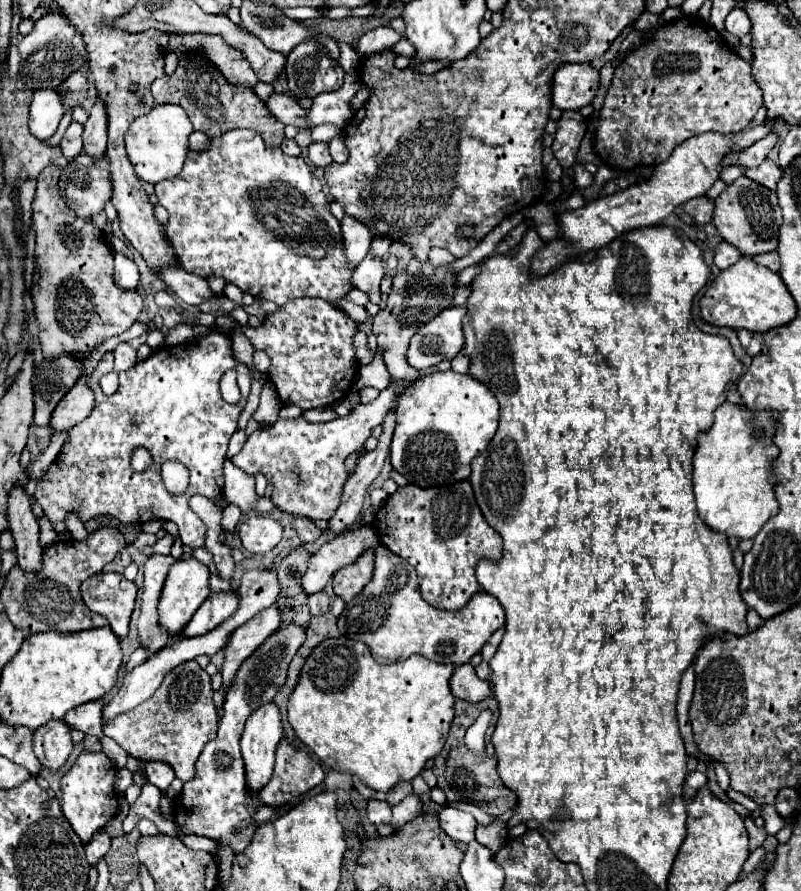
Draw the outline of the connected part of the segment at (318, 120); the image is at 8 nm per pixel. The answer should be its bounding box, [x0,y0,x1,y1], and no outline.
[306,74,360,131]

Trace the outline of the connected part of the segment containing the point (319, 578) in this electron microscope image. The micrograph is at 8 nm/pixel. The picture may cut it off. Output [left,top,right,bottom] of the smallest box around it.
[302,525,378,595]

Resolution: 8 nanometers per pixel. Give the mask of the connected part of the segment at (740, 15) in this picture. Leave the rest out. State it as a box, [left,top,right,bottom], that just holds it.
[724,7,752,37]

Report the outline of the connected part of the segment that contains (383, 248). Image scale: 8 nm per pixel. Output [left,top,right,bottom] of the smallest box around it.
[368,237,390,257]

